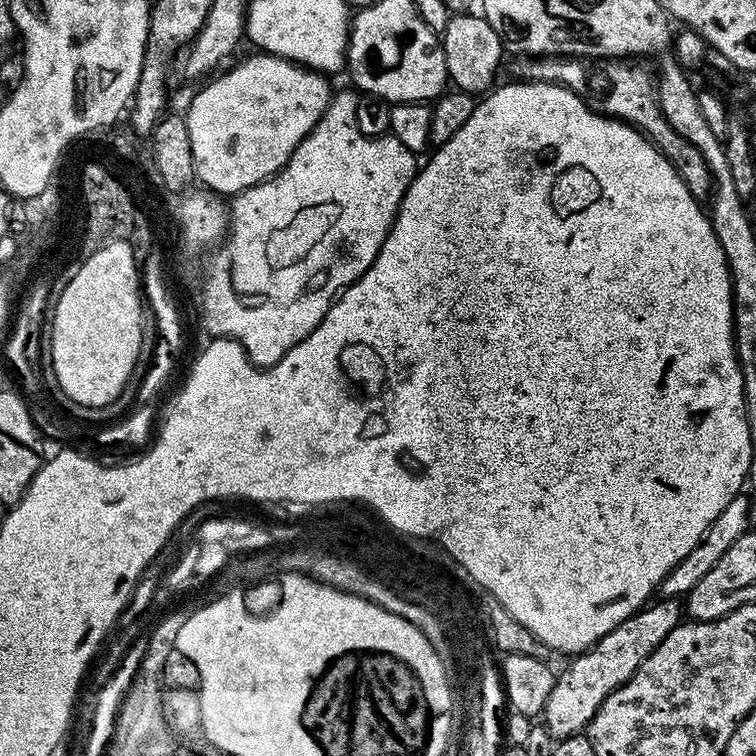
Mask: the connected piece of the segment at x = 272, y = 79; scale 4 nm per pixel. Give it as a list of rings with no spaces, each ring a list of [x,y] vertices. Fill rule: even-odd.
[[[255,55],[234,65],[229,72],[221,71],[212,78],[217,80],[209,79],[209,84],[193,98],[186,116],[196,180],[204,183],[201,185],[207,191],[224,198],[231,198],[237,192],[244,192],[268,180],[284,168],[294,150],[311,134],[312,127],[322,118],[322,114],[328,109],[328,101],[334,95],[333,89],[328,89],[330,80],[327,75],[301,67],[280,56]]]

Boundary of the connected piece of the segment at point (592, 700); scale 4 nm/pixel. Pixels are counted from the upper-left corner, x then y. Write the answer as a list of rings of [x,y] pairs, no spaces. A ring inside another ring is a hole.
[[[660,598],[635,612],[626,622],[614,626],[610,634],[603,636],[598,643],[587,648],[585,652],[573,655],[568,669],[557,675],[554,690],[546,698],[542,713],[542,724],[553,738],[563,738],[583,733],[590,718],[606,702],[606,698],[618,686],[622,686],[654,654],[654,650],[682,622],[682,604],[676,598]],[[681,612],[681,616],[680,616]]]

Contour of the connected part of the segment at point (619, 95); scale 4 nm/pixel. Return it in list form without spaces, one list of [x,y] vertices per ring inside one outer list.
[[[620,62],[615,65],[617,68],[612,72],[612,93],[608,96],[607,111],[613,117],[623,120],[625,124],[637,128],[643,136],[647,136],[653,146],[668,159],[670,166],[674,166],[678,178],[682,178],[686,190],[690,190],[695,200],[707,201],[714,187],[710,166],[706,166],[706,158],[702,158],[702,150],[686,142],[686,138],[682,138],[682,134],[678,134],[678,130],[674,130],[670,122],[666,122],[660,109],[660,98],[656,95],[657,81],[653,73],[651,76],[640,64],[643,63]]]

